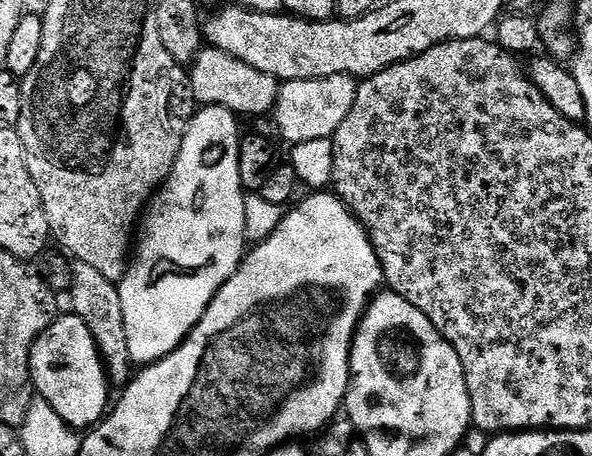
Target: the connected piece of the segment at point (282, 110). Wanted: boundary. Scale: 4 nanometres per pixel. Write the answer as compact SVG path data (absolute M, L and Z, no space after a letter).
M334 75L324 79L292 79L282 84L279 99L275 102L273 118L283 133L282 138L294 145L301 141L330 139L335 130L349 117L357 83L350 75Z

